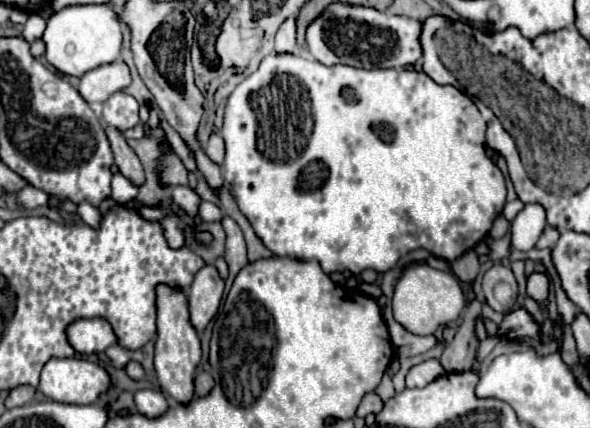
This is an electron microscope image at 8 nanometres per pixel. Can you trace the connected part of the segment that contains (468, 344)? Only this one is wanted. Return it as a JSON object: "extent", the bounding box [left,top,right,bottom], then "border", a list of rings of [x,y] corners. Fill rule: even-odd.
{"extent":[441,299,481,373],"border":[[[473,299],[461,313],[463,323],[455,335],[455,339],[445,347],[441,355],[441,365],[447,373],[457,373],[457,371],[469,371],[475,363],[479,339],[475,333],[475,321],[481,315],[481,303]]]}

